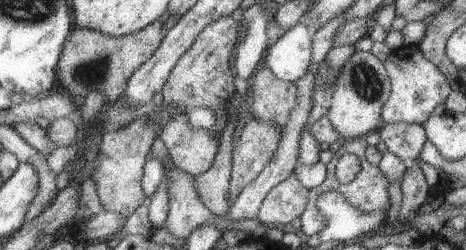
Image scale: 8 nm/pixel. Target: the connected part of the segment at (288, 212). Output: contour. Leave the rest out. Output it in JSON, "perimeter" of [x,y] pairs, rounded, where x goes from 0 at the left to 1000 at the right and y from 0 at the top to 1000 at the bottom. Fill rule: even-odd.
{"perimeter":[[[624,696],[603,724],[558,816],[552,880],[571,908],[618,900],[652,852],[663,808],[663,756]]]}

